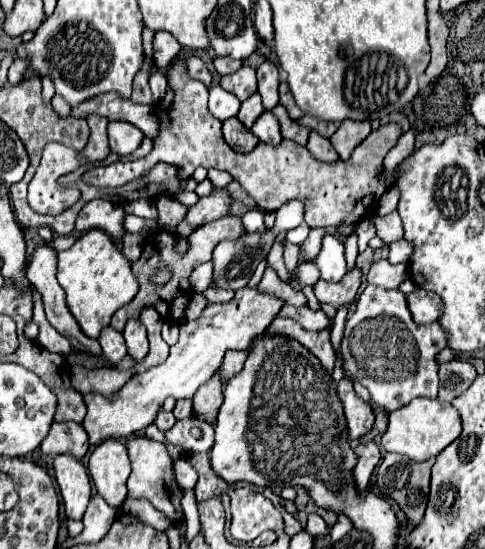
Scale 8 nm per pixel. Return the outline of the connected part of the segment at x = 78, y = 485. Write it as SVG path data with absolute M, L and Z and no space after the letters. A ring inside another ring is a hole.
M58 455L54 459L54 475L60 485L68 519L80 521L90 499L90 481L82 461L72 455Z

